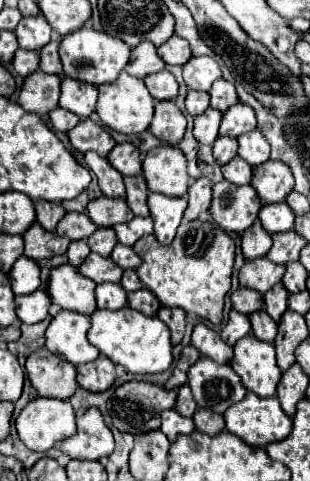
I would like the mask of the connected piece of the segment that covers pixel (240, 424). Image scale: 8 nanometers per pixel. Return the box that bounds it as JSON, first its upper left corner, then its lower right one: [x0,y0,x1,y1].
[224,393,292,447]

